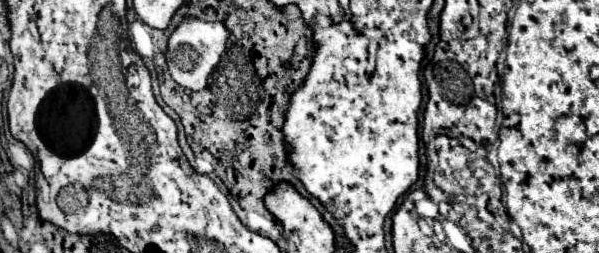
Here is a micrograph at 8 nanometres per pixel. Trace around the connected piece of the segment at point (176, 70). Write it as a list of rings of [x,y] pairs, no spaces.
[[[184,18],[182,24],[172,32],[168,40],[168,50],[166,50],[166,62],[168,70],[174,78],[174,82],[182,88],[188,90],[202,90],[208,84],[208,76],[220,62],[220,56],[226,52],[226,42],[228,42],[230,30],[224,26],[224,22],[204,22],[198,18]]]

